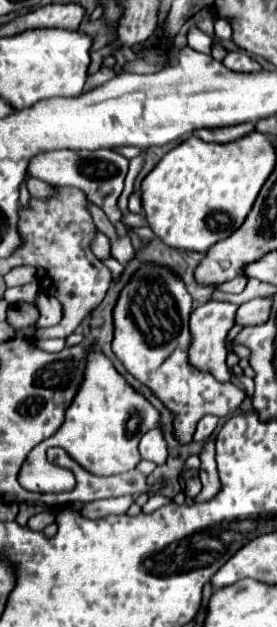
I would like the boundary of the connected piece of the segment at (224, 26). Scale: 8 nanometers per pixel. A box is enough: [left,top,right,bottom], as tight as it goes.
[214,16,232,40]

